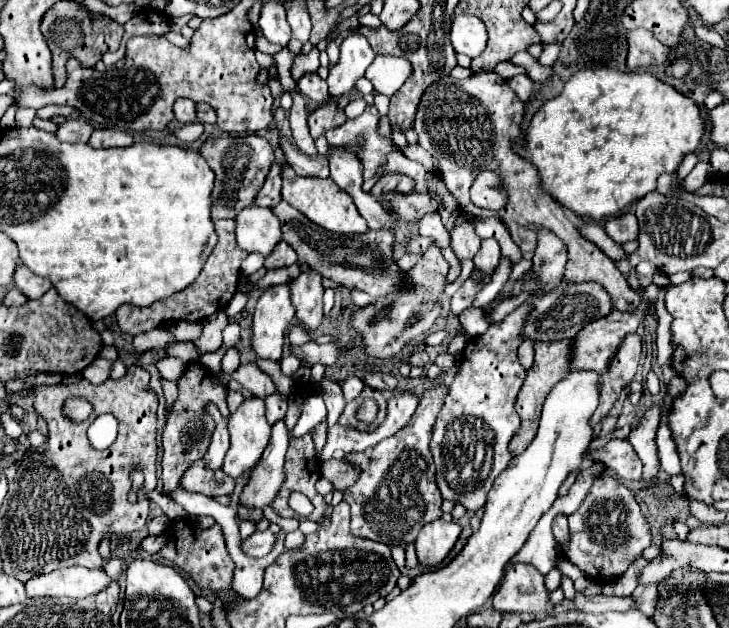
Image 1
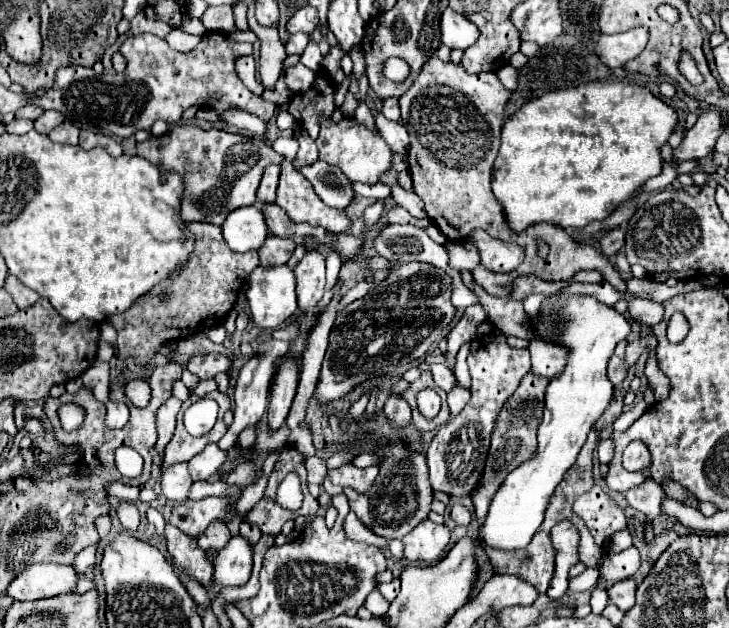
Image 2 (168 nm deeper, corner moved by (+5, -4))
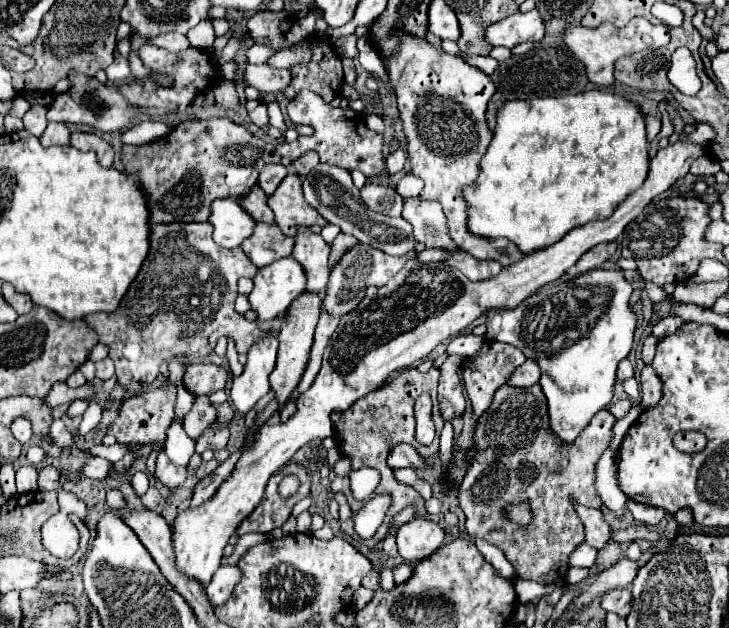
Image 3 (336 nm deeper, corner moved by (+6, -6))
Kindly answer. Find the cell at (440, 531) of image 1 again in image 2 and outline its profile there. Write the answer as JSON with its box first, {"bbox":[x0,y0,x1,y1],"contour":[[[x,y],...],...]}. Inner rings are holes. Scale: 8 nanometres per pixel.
{"bbox":[402,520,450,564],"contour":[[[424,520],[410,534],[402,538],[404,558],[410,562],[432,564],[444,552],[448,540],[450,540],[450,530],[444,524],[434,524],[432,520]]]}

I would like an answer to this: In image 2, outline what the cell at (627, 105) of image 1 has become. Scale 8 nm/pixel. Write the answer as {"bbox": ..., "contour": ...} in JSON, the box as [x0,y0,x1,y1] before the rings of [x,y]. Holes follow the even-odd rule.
{"bbox":[492,82,676,232],"contour":[[[588,82],[528,100],[502,126],[502,144],[492,168],[492,192],[506,212],[508,226],[522,232],[532,224],[546,222],[564,230],[578,230],[594,220],[604,220],[642,182],[662,170],[660,146],[676,122],[676,112],[652,92],[622,82]]]}

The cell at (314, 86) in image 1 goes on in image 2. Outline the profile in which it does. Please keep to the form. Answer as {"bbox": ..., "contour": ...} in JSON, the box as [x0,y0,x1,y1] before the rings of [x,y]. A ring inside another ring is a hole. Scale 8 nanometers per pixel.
{"bbox":[284,64,314,94],"contour":[[[294,64],[284,70],[284,82],[294,94],[302,94],[314,82],[314,72],[302,64]]]}

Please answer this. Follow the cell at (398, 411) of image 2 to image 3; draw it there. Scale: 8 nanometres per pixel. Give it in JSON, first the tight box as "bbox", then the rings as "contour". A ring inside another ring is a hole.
{"bbox":[387,444,423,468],"contour":[[[395,444],[389,452],[387,464],[391,468],[413,468],[413,466],[423,466],[421,456],[411,444]]]}

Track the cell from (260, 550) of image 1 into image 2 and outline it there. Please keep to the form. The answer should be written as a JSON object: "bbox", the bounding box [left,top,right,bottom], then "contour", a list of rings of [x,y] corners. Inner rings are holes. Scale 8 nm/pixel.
{"bbox":[212,536,252,594],"contour":[[[234,536],[214,560],[212,594],[218,594],[226,586],[244,586],[250,578],[250,572],[252,546],[242,536]]]}

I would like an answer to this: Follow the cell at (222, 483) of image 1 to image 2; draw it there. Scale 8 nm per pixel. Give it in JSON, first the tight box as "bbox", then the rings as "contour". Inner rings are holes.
{"bbox":[162,462,192,502],"contour":[[[178,462],[162,470],[162,492],[168,500],[184,502],[188,498],[190,486],[192,486],[192,478],[188,474],[186,462]]]}

